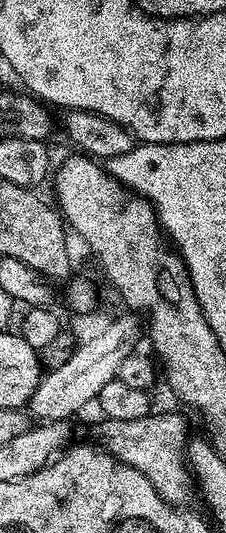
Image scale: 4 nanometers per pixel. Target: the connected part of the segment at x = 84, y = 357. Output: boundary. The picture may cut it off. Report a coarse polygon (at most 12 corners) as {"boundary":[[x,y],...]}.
{"boundary":[[124,314],[44,374],[36,420],[70,420],[118,378],[143,337]]}

